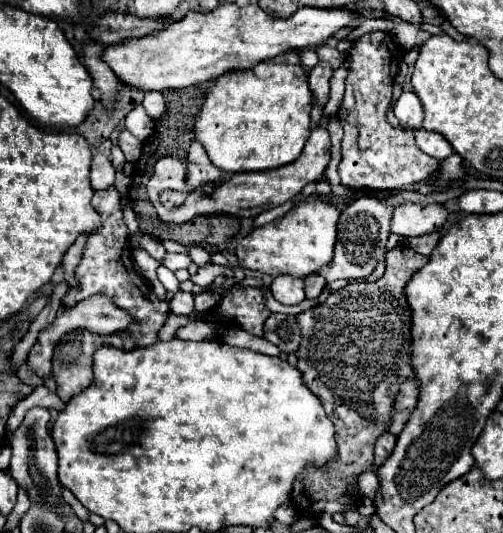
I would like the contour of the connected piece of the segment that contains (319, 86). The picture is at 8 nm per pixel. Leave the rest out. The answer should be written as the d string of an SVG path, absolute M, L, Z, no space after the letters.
M319 62L311 70L309 88L311 88L311 92L315 94L315 98L321 106L325 106L327 100L329 100L329 82L331 82L331 78L333 78L333 68L327 62Z

